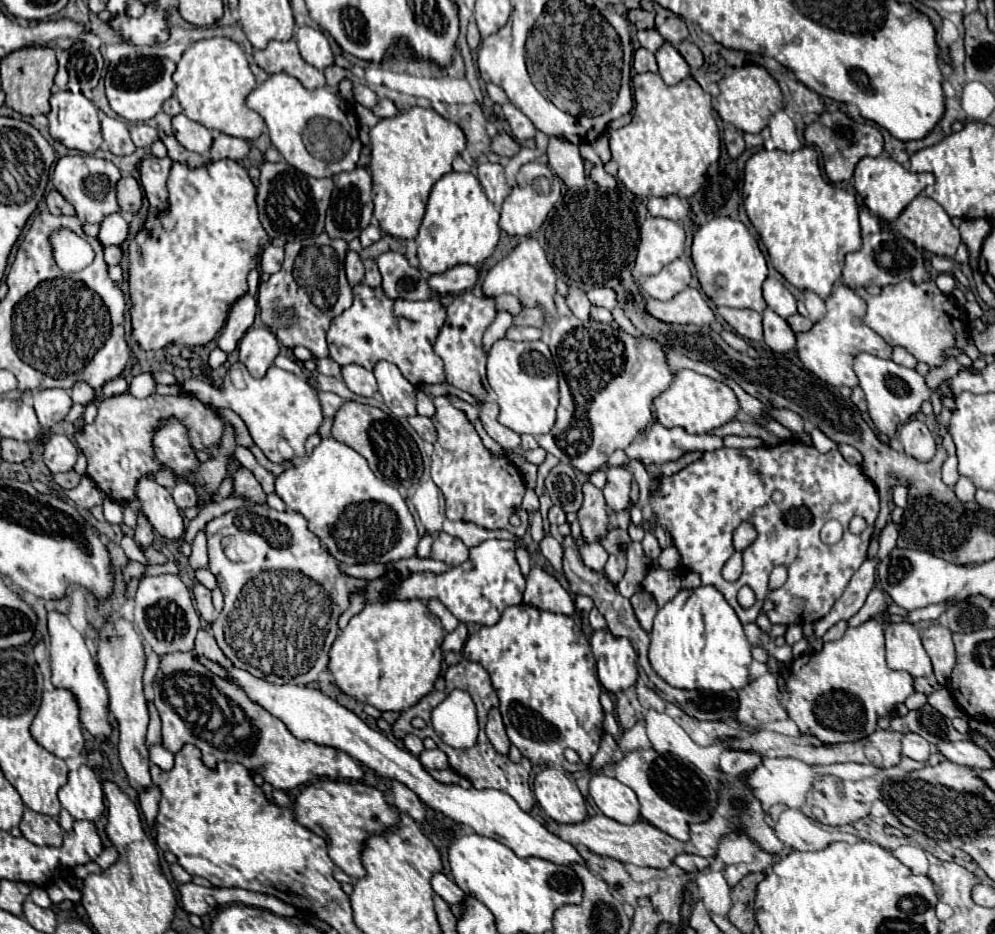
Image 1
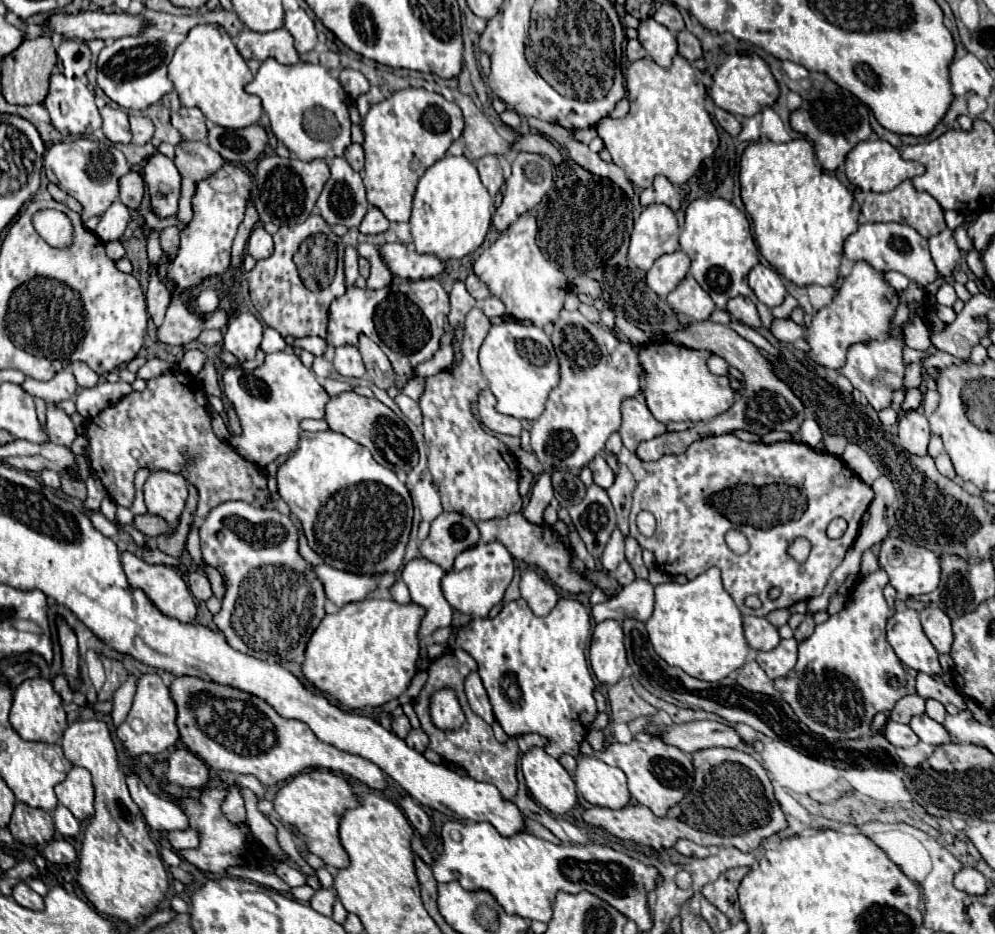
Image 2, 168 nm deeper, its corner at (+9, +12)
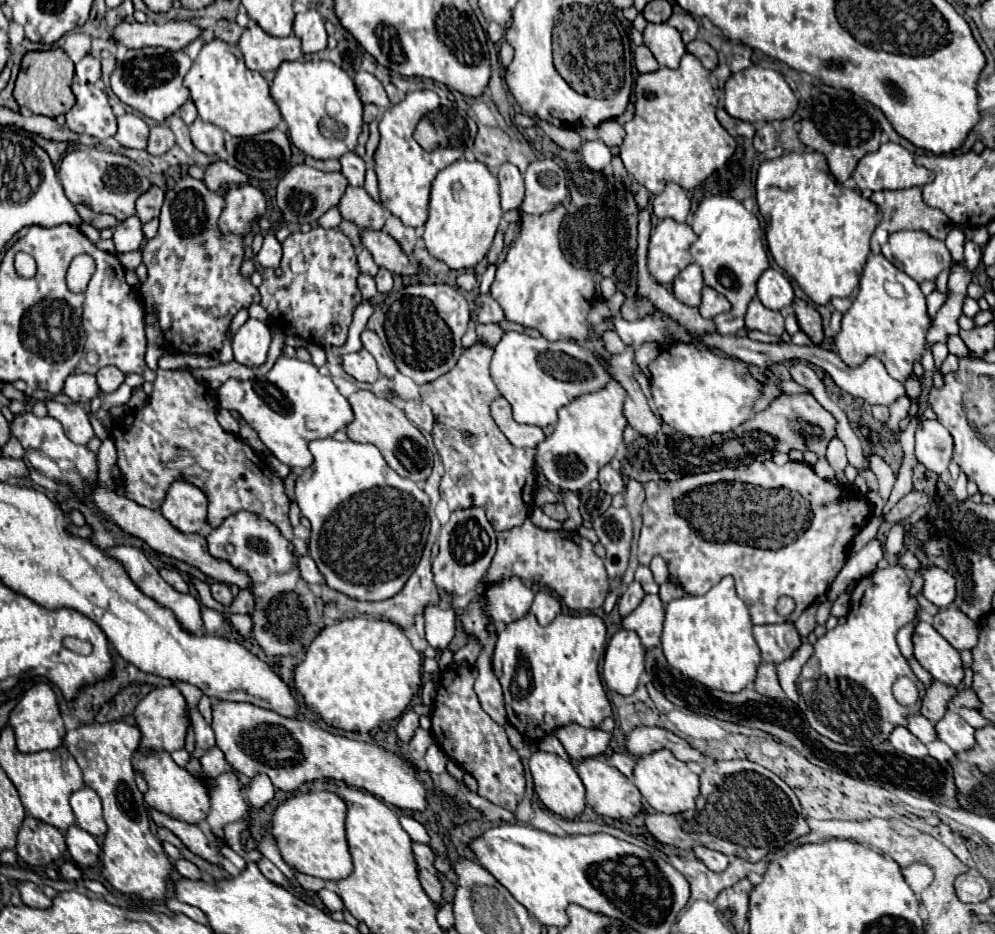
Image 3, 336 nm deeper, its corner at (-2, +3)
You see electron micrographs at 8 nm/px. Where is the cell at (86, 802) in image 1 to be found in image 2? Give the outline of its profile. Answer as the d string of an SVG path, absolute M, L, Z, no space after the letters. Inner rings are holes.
M71 767L65 781L55 787L55 795L77 819L83 821L93 815L93 785L87 769Z

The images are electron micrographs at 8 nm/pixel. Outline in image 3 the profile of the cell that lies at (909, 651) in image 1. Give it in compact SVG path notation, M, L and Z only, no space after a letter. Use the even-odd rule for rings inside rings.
M920 622L914 632L914 656L918 662L932 674L934 680L944 682L946 686L958 688L964 678L964 666L960 652L944 640L932 624Z

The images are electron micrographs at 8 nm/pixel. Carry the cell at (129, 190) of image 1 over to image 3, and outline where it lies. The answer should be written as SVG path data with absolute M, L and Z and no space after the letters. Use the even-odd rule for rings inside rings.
M152 186L146 194L142 194L136 202L136 214L138 214L140 222L146 224L152 218L156 218L160 214L162 202L164 202L164 190L158 186Z

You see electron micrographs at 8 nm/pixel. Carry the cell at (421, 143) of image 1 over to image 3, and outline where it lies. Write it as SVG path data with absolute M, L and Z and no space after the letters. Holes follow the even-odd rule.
M416 90L408 92L406 98L398 104L392 104L378 128L380 128L380 144L374 154L376 162L376 174L380 184L380 200L386 210L390 210L394 216L398 216L406 226L418 228L424 226L428 220L428 202L430 202L430 184L436 178L436 174L456 162L464 148L438 148L432 152L426 152L416 140L414 140L414 128L422 120L424 114L436 110L440 106L440 98L432 90Z

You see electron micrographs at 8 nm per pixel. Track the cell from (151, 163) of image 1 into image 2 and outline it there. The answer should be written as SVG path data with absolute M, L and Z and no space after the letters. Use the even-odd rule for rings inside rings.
M161 153L151 155L143 165L143 181L149 189L151 211L161 219L173 217L177 213L181 187L181 177L175 163Z

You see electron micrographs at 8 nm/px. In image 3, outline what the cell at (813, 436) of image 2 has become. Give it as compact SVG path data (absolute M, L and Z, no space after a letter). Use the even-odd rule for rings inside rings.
M832 438L832 440L830 440L826 458L828 458L830 466L832 466L836 472L844 472L846 464L848 464L848 460L846 460L846 448L844 448L844 444L842 444L838 438Z

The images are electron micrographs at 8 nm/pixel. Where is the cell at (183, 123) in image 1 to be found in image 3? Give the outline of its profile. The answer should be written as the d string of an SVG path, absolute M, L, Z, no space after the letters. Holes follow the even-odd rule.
M196 118L194 124L190 126L190 136L196 150L208 156L216 156L220 150L224 150L224 132L210 122Z

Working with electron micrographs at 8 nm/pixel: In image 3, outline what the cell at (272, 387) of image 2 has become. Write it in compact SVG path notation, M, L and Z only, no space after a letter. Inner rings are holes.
M280 356L274 368L252 380L226 380L216 390L218 404L228 410L238 410L242 418L258 432L264 446L290 468L308 468L314 462L308 442L334 436L354 420L350 402L338 392L330 376L320 374L312 362Z

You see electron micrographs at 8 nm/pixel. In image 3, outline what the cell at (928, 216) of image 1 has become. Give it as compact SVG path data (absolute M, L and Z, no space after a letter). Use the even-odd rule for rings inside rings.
M920 188L908 190L883 190L874 192L870 198L882 213L880 226L884 230L924 230L930 236L944 240L952 230L950 218L936 208L930 208L922 200Z

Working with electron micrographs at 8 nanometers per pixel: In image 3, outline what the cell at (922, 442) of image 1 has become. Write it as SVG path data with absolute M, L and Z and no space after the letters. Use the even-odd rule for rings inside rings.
M924 420L916 428L916 458L930 472L944 474L952 460L952 434L938 420Z

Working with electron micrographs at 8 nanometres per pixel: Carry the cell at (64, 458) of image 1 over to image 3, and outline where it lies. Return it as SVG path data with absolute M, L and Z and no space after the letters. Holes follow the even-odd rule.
M48 400L46 408L48 408L48 416L56 418L64 426L66 436L74 444L88 444L88 440L94 436L88 412L78 404L60 404L60 402Z

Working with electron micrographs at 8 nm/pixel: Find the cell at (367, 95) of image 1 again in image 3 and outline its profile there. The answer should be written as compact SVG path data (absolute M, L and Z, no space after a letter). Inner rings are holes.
M356 72L354 82L356 82L356 90L360 94L360 100L364 104L376 104L382 110L386 110L390 106L388 94L386 94L382 82L374 74L370 74L370 72Z

